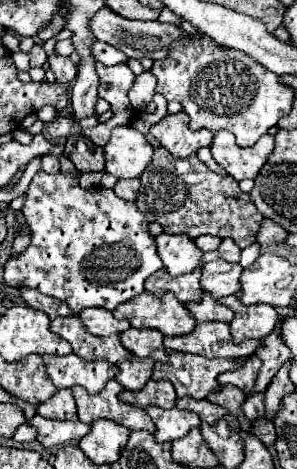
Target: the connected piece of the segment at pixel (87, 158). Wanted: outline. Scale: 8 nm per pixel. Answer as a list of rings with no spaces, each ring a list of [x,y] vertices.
[[[76,134],[64,144],[64,156],[74,162],[78,172],[102,172],[104,170],[104,148],[96,146],[90,138]]]

